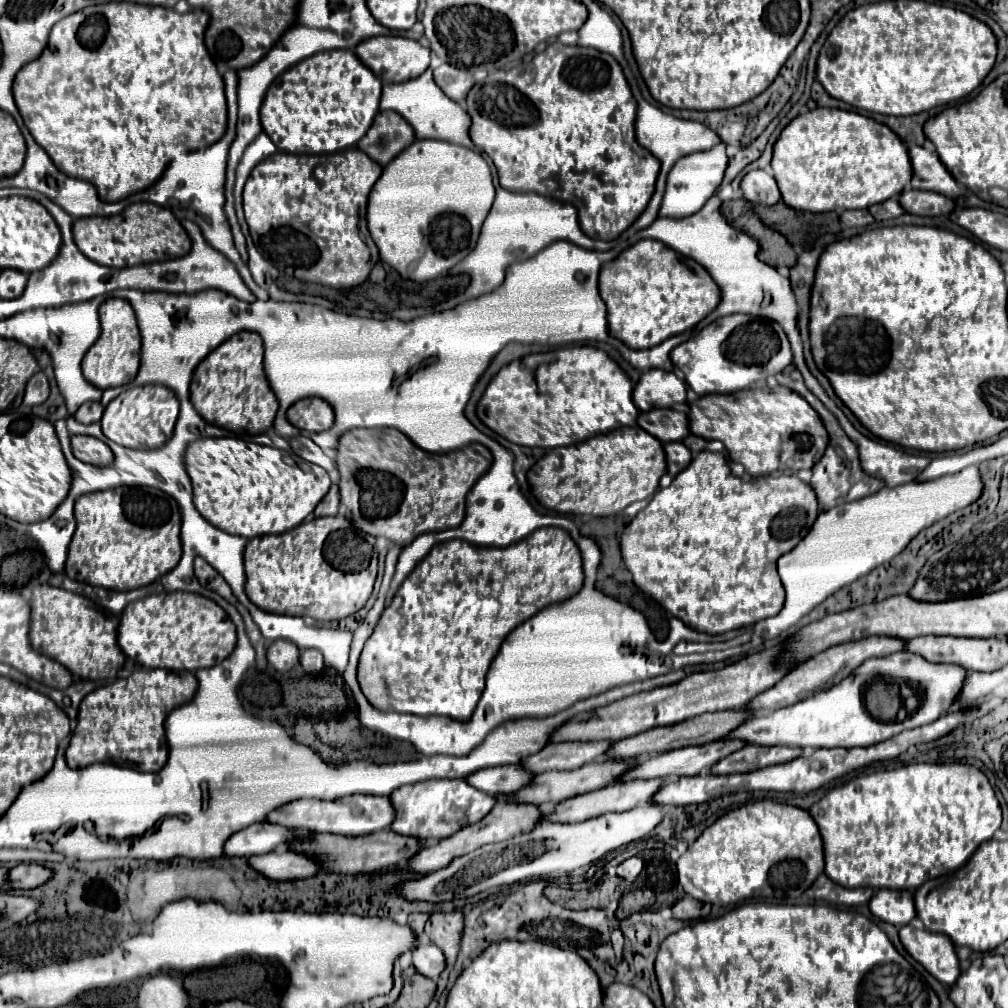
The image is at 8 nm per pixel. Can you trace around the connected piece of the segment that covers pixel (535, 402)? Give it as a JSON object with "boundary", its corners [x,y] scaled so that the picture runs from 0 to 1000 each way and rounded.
{"boundary":[[[565,343],[524,351],[496,365],[478,391],[472,413],[504,438],[526,444],[554,444],[617,423],[629,423],[633,407],[627,401],[625,375],[601,349]]]}

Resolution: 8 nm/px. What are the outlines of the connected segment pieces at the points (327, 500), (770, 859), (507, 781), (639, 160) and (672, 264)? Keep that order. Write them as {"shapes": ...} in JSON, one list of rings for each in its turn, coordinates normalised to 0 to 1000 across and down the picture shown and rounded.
{"shapes":[[[[329,482],[321,492],[321,496],[317,496],[317,500],[313,502],[312,512],[331,512],[335,506],[337,506],[337,490],[335,482]]],[[[752,794],[714,810],[692,829],[687,839],[683,839],[683,843],[673,851],[671,861],[673,875],[677,877],[679,885],[694,895],[722,899],[746,891],[758,891],[772,897],[784,897],[792,893],[806,879],[810,869],[817,865],[815,831],[810,815],[800,804],[766,794]]],[[[514,758],[506,760],[496,760],[496,762],[480,762],[480,766],[470,766],[464,770],[464,778],[468,782],[482,786],[482,788],[492,788],[492,786],[512,786],[520,778],[528,774],[526,766],[520,766]]],[[[548,42],[544,44],[538,52],[534,52],[526,62],[520,62],[520,63],[514,63],[506,69],[492,69],[488,73],[484,73],[480,79],[472,81],[468,85],[468,89],[464,91],[462,95],[462,111],[466,113],[468,117],[468,123],[466,123],[466,137],[468,141],[480,149],[490,165],[494,167],[494,177],[496,177],[496,183],[506,188],[506,190],[530,190],[530,192],[536,192],[536,194],[544,194],[548,198],[554,198],[554,200],[563,200],[567,202],[571,208],[573,208],[573,218],[575,218],[575,226],[581,234],[589,236],[589,238],[609,238],[613,236],[629,218],[631,214],[635,214],[635,210],[639,210],[639,206],[643,204],[643,198],[649,190],[649,183],[651,183],[651,175],[653,175],[653,169],[655,169],[655,161],[641,149],[637,147],[633,141],[631,141],[631,135],[629,135],[629,119],[631,119],[631,99],[627,97],[627,91],[625,91],[625,85],[617,73],[617,67],[615,63],[599,54],[599,52],[593,52],[589,48],[577,48],[577,46],[562,46],[558,42]]],[[[635,238],[609,258],[601,260],[595,268],[593,288],[603,306],[603,331],[617,337],[629,347],[647,345],[663,337],[665,333],[671,333],[679,327],[687,327],[714,300],[714,286],[704,276],[704,272],[692,260],[671,252],[653,238]]]]}

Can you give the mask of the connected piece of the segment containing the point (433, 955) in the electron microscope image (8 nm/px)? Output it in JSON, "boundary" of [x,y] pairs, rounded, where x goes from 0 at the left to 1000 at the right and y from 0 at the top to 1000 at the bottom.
{"boundary":[[[419,933],[415,937],[415,940],[409,942],[409,956],[411,960],[423,968],[423,970],[429,970],[429,972],[435,972],[435,966],[440,962],[440,946],[438,942],[425,935],[425,933]]]}

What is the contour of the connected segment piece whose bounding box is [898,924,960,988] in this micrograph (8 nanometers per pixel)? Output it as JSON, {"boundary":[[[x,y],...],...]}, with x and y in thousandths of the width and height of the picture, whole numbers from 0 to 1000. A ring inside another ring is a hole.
{"boundary":[[[904,917],[893,921],[893,935],[897,942],[917,958],[935,978],[942,980],[950,968],[950,948],[946,944],[944,933],[937,927],[925,927],[917,921],[909,922]]]}

